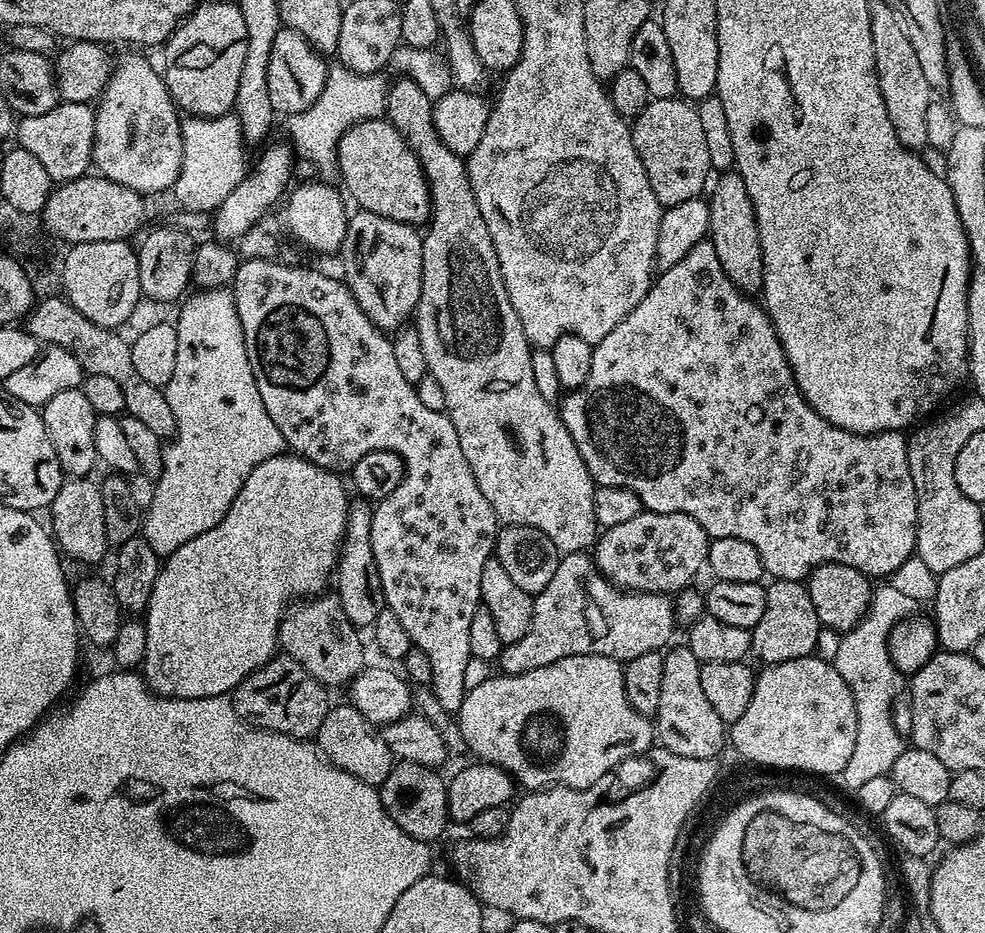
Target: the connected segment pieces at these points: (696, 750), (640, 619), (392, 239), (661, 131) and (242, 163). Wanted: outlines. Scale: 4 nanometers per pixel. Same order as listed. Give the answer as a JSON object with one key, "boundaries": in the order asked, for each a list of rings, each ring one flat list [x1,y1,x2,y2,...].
{"boundaries":[[[687,645,670,649,665,653,662,668,661,697,654,717,657,741,670,753,686,758,719,757,728,740,728,730,707,701,701,682,701,662]],[[569,552,561,555,550,586,535,593,530,630,518,642,504,645,498,667,505,676,526,674,538,670,538,666,550,666,558,658,578,654,598,654,627,662,638,658,638,654,661,651,675,628,678,621,671,595,623,591,596,569,596,561,588,552]],[[363,210,349,215,344,245,338,253,338,259,344,263,342,279,370,322,379,328,399,330,415,313,422,290,423,249,424,238,415,224,394,222,394,218]],[[671,96,661,100,649,99,646,110,631,121,634,150,638,150,638,158,642,158,642,166,646,166,646,178,650,178,650,186,662,206,681,204,687,200,695,200,709,183,708,172,713,171,710,153,706,151,706,138,702,135,702,125,698,122,696,104,683,98]],[[228,113,224,116,215,116,213,119,204,117,185,117,181,121,182,130,182,169,179,171,179,178,175,180,172,194,181,203,180,206,189,212,202,212,205,214,214,212,217,206,226,200,230,191,234,190,238,183,245,176,248,169,248,161,244,154,246,141,241,134,241,124,238,122,235,113]]]}

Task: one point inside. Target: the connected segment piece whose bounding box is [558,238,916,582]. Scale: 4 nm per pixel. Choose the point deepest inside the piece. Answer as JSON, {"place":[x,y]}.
{"place":[691,404]}

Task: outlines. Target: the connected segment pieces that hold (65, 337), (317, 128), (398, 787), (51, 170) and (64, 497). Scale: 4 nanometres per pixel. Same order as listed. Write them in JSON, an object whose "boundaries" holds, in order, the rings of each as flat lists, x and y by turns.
{"boundaries":[[[63,295,48,296,44,301,37,303,26,317,26,327,29,334,41,345,53,344,59,348,70,350,74,358,84,368,87,374,102,374,110,378,126,394,126,406,124,412,127,415,138,418,138,422,150,426,154,434,161,438,171,438,176,434,174,426,174,414,170,410,170,402,166,402,164,390,158,386,150,386,146,378,141,378,138,369,134,367,132,346,122,342,116,330,103,328,83,314,78,314,74,306]],[[332,66,328,69,326,86,322,86,322,94,318,94,318,102,306,111,287,117,287,139,292,151,308,164,321,168,324,172,335,173,336,151,338,142,346,130,350,130,358,122,378,120,385,115,388,106,389,81,383,75,367,76,343,66]],[[401,760,393,763,386,782,378,785,386,814,390,814,390,818,410,834,410,838,435,842,443,834,444,827,449,827,448,786,440,774,437,769,418,766,418,762]],[[61,102,46,114,20,116,14,128,14,140,19,147,30,150,46,174,56,184,65,184,74,178,89,175,93,167,94,122,96,114,92,104,69,104]],[[92,478,65,479,58,494,54,494,50,515,52,539,55,540,57,549,67,559,69,556,80,564,96,564,108,551,110,552,106,538,106,514,102,510,102,494,95,479,93,481]]]}

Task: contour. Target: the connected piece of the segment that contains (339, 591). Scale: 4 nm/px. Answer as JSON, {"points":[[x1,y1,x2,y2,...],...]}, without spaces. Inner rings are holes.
{"points":[[356,498,349,503,344,541,340,544,340,559,334,573,334,595,342,602,346,618,358,630,371,629,372,624,385,608,382,578,378,578,378,562,374,562,374,546,370,546,370,522,373,505]]}

